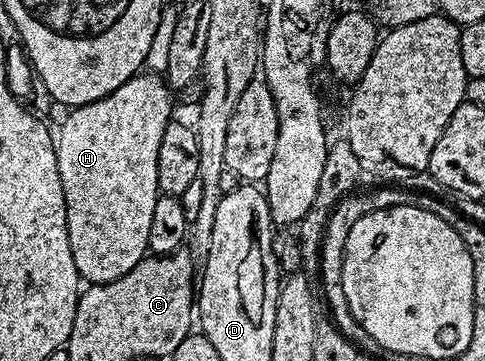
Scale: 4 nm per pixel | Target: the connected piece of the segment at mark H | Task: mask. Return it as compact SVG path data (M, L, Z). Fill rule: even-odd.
M137 73L130 81L118 85L118 89L114 89L114 93L110 93L93 103L71 108L66 125L58 128L58 134L55 136L54 142L56 144L56 160L58 161L58 177L62 181L62 193L66 201L66 225L68 226L70 253L74 253L74 265L85 284L91 285L93 283L114 281L118 277L130 273L130 269L134 269L134 265L141 263L149 254L150 220L154 214L156 197L161 194L158 185L158 149L162 149L162 137L166 133L168 124L173 122L174 119L174 115L172 115L172 98L174 98L174 92L171 86L159 74Z

